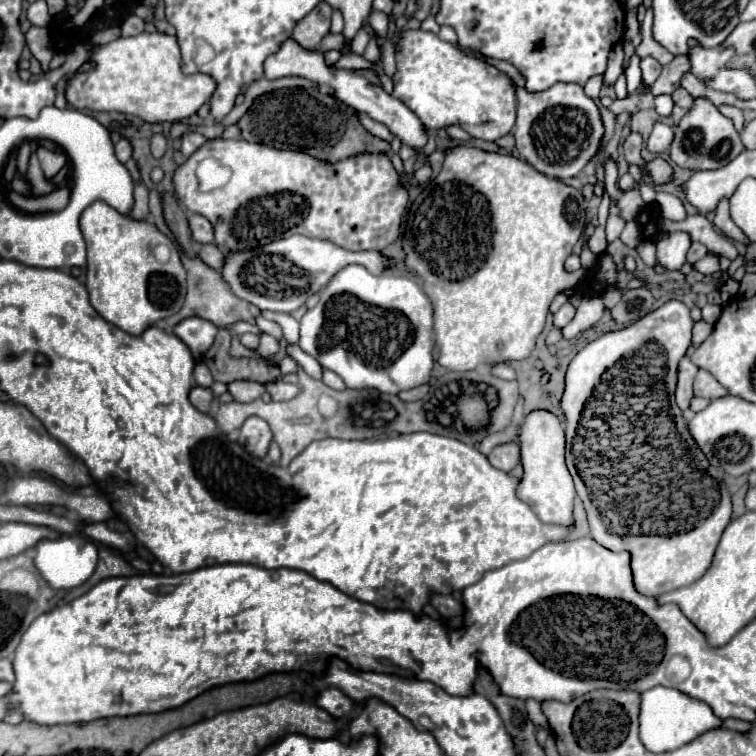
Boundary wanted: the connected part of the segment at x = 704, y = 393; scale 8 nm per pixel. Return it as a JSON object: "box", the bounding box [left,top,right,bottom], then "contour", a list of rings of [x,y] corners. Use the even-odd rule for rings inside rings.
{"box":[694,370,728,400],"contour":[[[698,370],[696,380],[694,380],[694,396],[716,400],[716,398],[722,398],[726,394],[728,394],[728,390],[710,372]]]}

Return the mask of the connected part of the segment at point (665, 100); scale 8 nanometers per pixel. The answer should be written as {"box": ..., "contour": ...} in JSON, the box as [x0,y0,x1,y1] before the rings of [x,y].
{"box":[656,96,674,116],"contour":[[[656,96],[656,112],[660,116],[670,116],[672,114],[672,108],[674,108],[674,102],[670,96]]]}

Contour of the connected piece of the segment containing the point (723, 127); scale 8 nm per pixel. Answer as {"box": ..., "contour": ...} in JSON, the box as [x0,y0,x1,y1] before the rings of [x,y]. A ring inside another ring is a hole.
{"box":[670,98,744,170],"contour":[[[696,98],[694,108],[680,120],[680,124],[674,128],[674,140],[670,144],[670,158],[682,168],[688,170],[716,170],[724,164],[732,162],[740,152],[744,150],[744,144],[740,142],[740,134],[736,132],[732,120],[722,116],[714,104],[710,104],[704,98]]]}

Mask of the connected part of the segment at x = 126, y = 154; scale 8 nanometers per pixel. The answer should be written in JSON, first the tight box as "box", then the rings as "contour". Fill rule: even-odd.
{"box":[116,138,132,162],"contour":[[[122,138],[118,144],[116,144],[116,158],[120,162],[128,162],[128,158],[132,158],[132,146],[126,138]]]}

